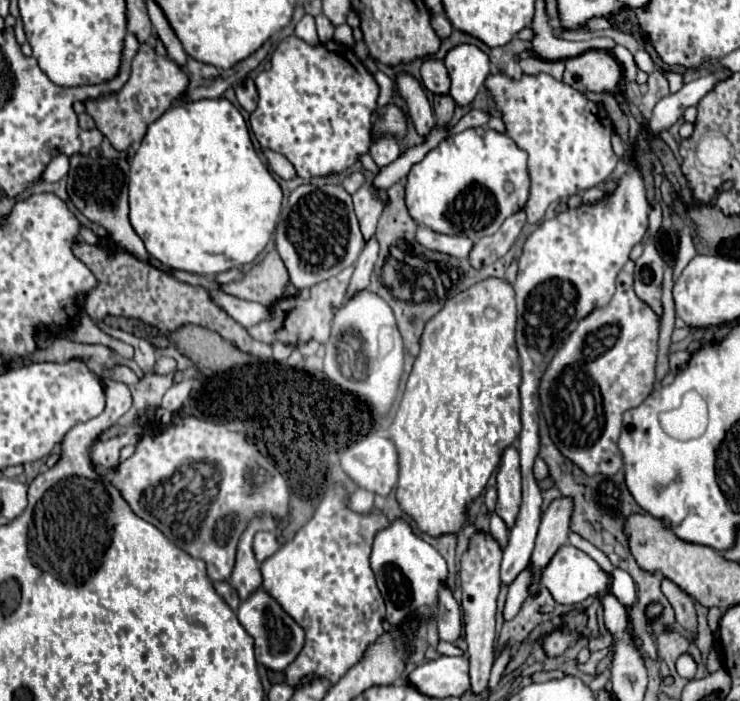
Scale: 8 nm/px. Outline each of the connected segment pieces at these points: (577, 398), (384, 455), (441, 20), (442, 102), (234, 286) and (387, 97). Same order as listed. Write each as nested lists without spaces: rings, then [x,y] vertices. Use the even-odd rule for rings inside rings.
[[[627,262],[617,276],[617,292],[611,302],[603,308],[593,310],[577,324],[577,328],[569,334],[569,340],[565,340],[565,344],[557,350],[549,368],[545,370],[539,384],[539,398],[551,440],[585,474],[609,476],[621,470],[623,458],[617,448],[617,440],[621,434],[621,414],[633,406],[639,406],[655,386],[657,338],[659,316],[633,292],[631,262]]]
[[[367,434],[341,454],[341,466],[361,488],[387,496],[397,484],[397,450],[383,434]]]
[[[433,14],[433,16],[431,16],[431,26],[433,26],[433,30],[437,32],[439,38],[449,38],[451,32],[453,32],[451,22],[449,22],[443,14]]]
[[[435,96],[435,104],[433,104],[433,112],[437,116],[437,126],[445,128],[449,126],[453,112],[455,112],[455,102],[451,96]]]
[[[271,250],[241,280],[225,284],[223,290],[243,300],[275,304],[277,300],[283,298],[283,286],[287,282],[289,282],[287,268],[283,266],[283,260],[279,258],[277,250]]]
[[[377,72],[377,74],[375,74],[375,80],[377,80],[377,84],[379,84],[377,108],[381,110],[381,108],[385,108],[385,106],[391,102],[391,98],[393,98],[393,80],[391,80],[387,74],[383,74],[383,72]]]

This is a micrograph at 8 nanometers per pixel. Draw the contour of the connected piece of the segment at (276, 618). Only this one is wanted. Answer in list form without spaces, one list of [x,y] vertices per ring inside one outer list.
[[[263,588],[255,590],[247,600],[241,602],[241,606],[237,610],[237,618],[243,624],[243,628],[255,640],[255,658],[257,658],[257,662],[271,668],[271,670],[285,670],[295,660],[299,650],[303,648],[305,634],[303,634],[301,626]]]

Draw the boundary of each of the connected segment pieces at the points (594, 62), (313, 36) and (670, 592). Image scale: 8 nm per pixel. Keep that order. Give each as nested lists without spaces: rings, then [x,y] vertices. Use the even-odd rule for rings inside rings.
[[[589,50],[581,56],[565,60],[563,82],[579,92],[607,92],[615,94],[623,70],[619,62],[605,50]]]
[[[305,14],[305,16],[297,22],[295,34],[297,34],[301,40],[305,40],[307,44],[311,44],[311,46],[319,44],[317,30],[315,30],[315,20],[313,20],[313,16],[309,16],[309,14]]]
[[[663,578],[663,594],[667,596],[667,600],[671,602],[673,610],[675,610],[675,618],[677,622],[695,634],[697,630],[697,618],[695,618],[695,608],[693,608],[693,600],[683,592],[679,590],[671,580],[665,580]]]

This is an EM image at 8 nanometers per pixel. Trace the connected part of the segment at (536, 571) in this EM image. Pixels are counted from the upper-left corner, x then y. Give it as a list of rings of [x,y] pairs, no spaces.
[[[559,498],[553,500],[551,506],[543,512],[541,526],[537,532],[537,542],[535,550],[531,554],[531,586],[529,586],[529,596],[537,596],[541,588],[541,574],[551,562],[551,558],[557,554],[561,546],[565,546],[567,534],[569,534],[569,518],[571,518],[573,504],[569,498]]]

